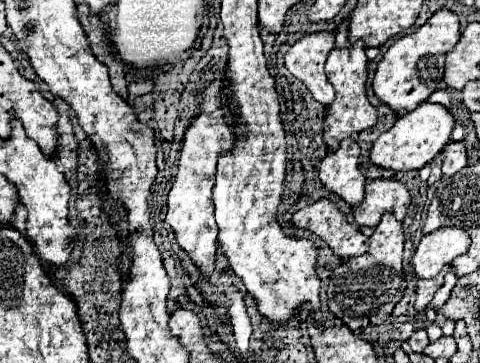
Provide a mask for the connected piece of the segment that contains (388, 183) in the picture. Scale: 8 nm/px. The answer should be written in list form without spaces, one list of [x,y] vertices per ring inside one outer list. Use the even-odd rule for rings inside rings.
[[[376,178],[366,182],[366,198],[354,208],[354,220],[358,226],[376,226],[382,214],[392,212],[398,220],[404,220],[410,206],[410,192],[404,182]]]

